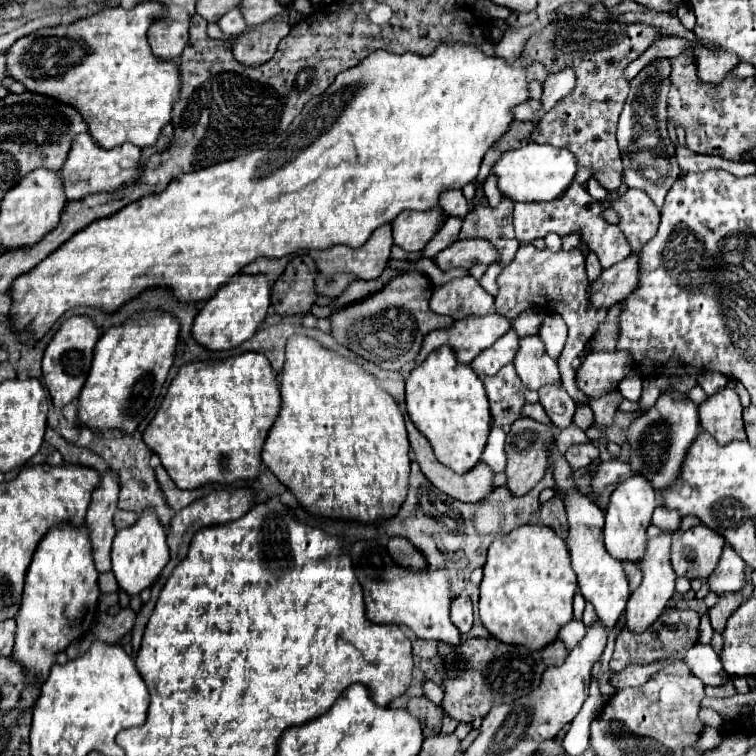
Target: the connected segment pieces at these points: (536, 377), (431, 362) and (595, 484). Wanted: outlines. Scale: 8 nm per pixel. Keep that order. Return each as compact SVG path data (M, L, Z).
M528 336L520 340L518 354L514 356L514 366L526 388L538 390L544 384L558 386L560 372L556 360L550 358L538 336Z
M450 346L434 350L418 368L406 374L406 408L414 426L432 444L438 462L458 474L466 474L480 462L490 434L486 390L476 372L456 360Z
M612 458L612 460L600 464L596 476L592 478L592 488L596 492L598 506L602 510L608 506L608 498L614 492L614 486L618 486L618 482L622 478L630 478L630 476L634 476L630 462L622 462L620 458Z

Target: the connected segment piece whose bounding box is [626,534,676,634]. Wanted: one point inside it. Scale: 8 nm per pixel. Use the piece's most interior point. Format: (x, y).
(648, 600)

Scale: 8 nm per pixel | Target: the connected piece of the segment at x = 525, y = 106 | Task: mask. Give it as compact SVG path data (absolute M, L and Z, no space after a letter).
M526 100L518 106L514 106L514 118L516 120L530 120L538 108L540 108L538 100Z

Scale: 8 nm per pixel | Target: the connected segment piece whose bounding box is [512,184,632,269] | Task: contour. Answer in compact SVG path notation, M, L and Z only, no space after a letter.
M572 184L568 188L568 192L564 194L564 198L560 198L560 200L554 200L554 202L518 202L518 204L514 204L512 216L514 216L516 240L518 242L532 242L536 238L544 238L550 232L554 232L560 237L578 232L580 240L586 242L588 250L596 254L603 269L608 269L629 256L632 248L626 242L626 238L622 238L622 232L618 230L618 226L608 224L604 220L602 212L604 212L604 206L598 200L594 200L586 192L584 186Z

